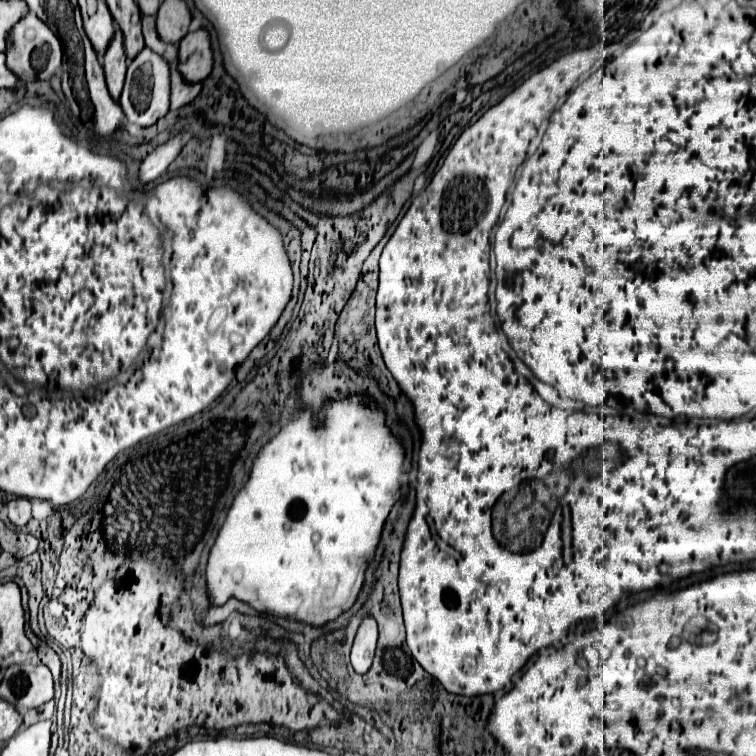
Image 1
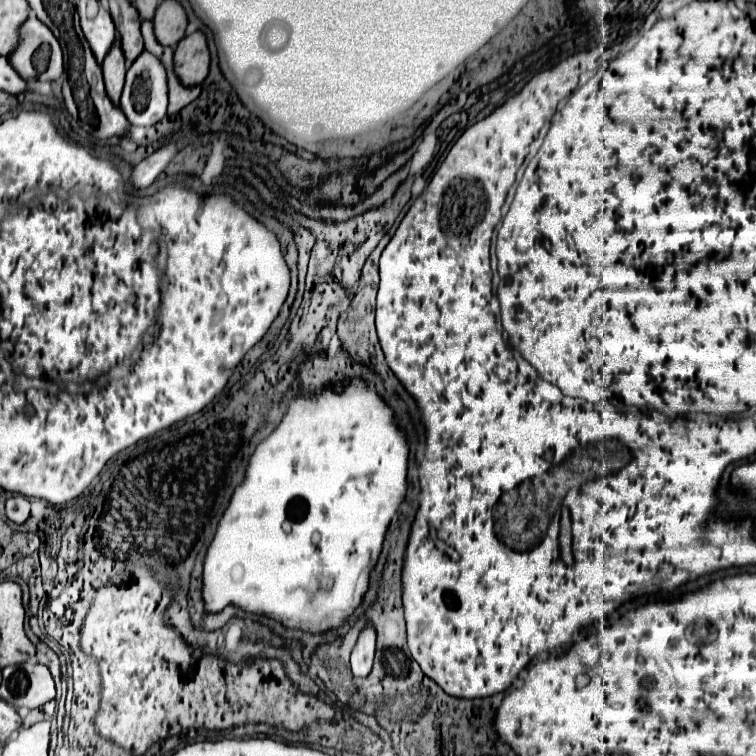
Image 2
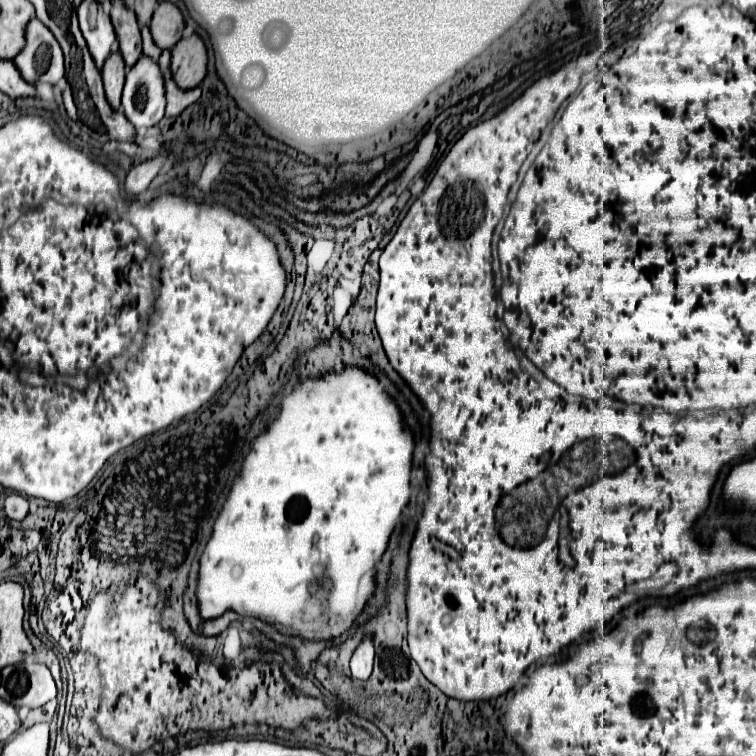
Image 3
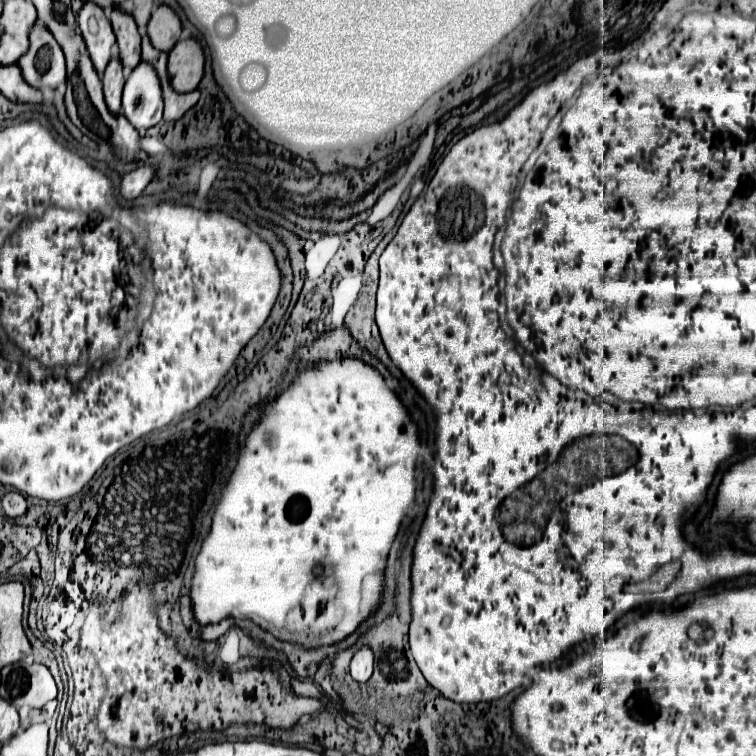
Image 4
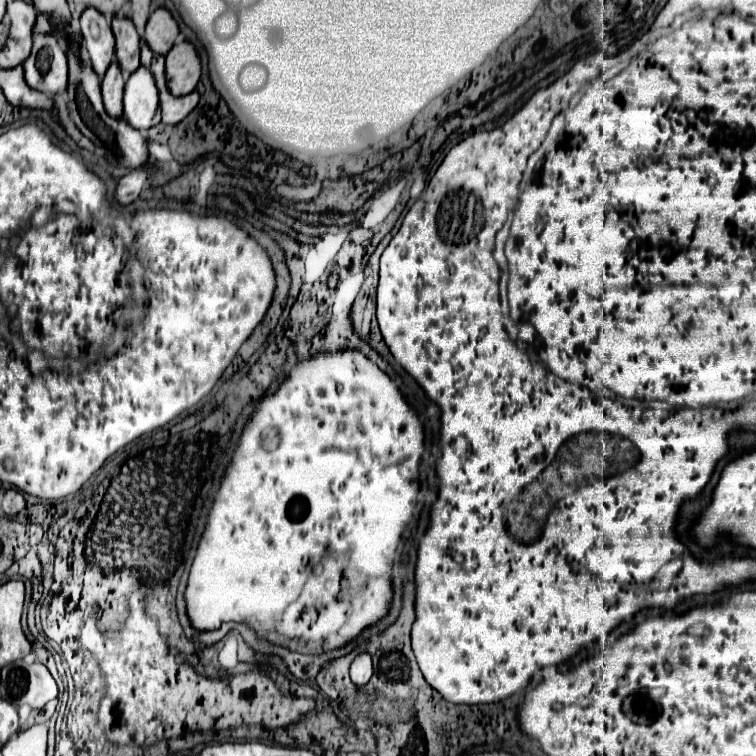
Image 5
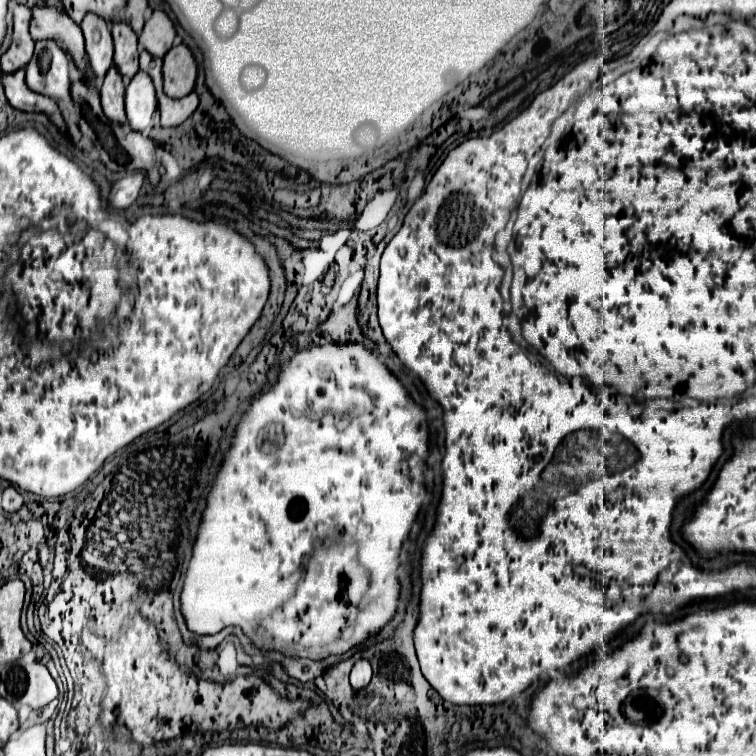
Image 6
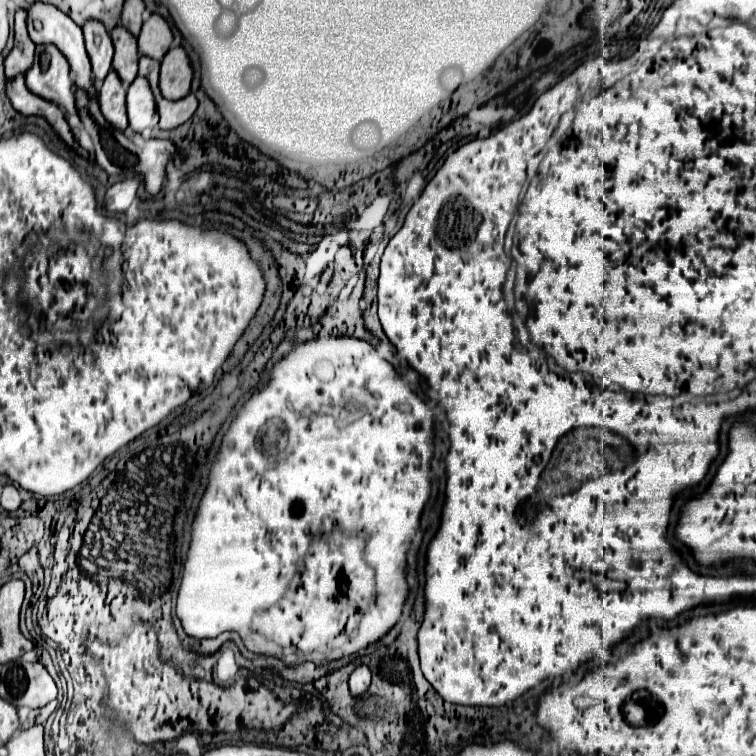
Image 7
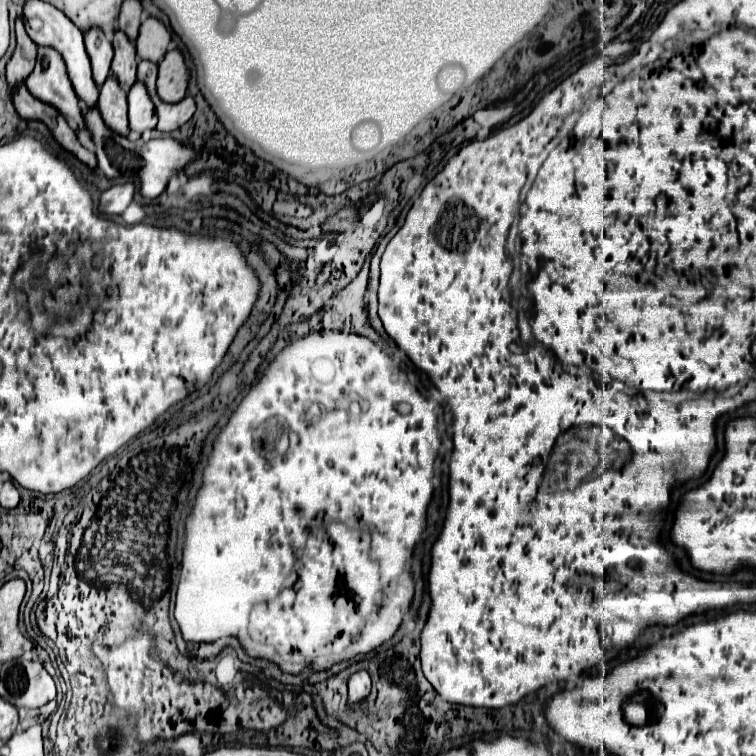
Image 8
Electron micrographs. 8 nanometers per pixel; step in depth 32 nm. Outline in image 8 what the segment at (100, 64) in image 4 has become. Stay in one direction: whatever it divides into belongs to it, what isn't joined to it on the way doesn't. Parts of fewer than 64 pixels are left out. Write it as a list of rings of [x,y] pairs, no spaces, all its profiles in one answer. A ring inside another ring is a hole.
[[[98,26],[88,28],[88,32],[84,34],[84,42],[86,42],[86,52],[90,56],[90,62],[92,62],[94,82],[96,82],[96,86],[102,86],[106,76],[110,74],[112,42],[106,38],[102,28],[98,28]]]

